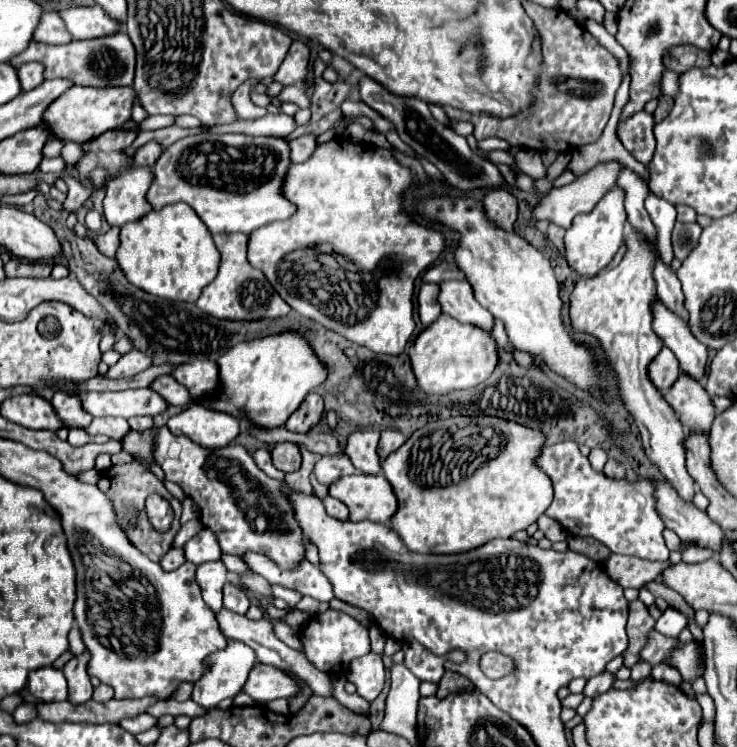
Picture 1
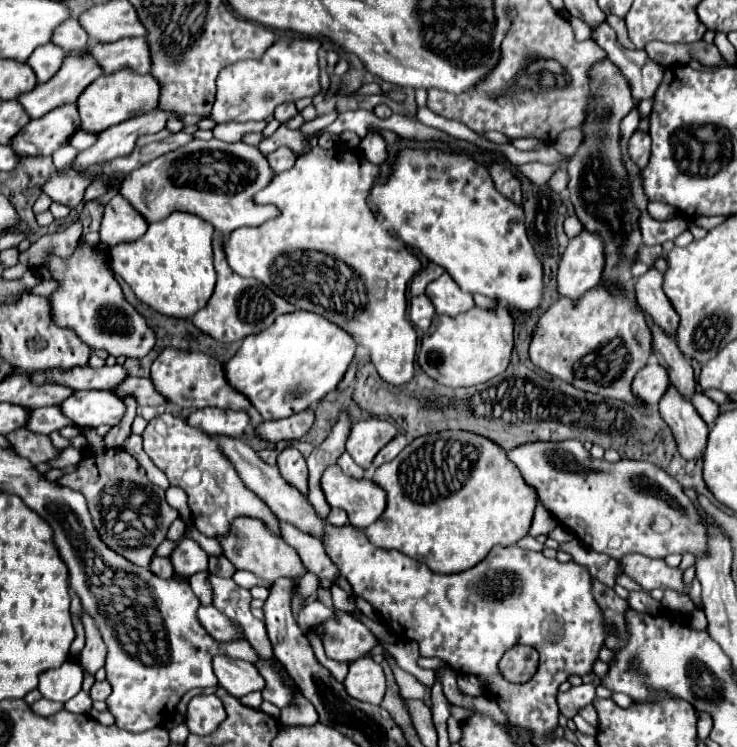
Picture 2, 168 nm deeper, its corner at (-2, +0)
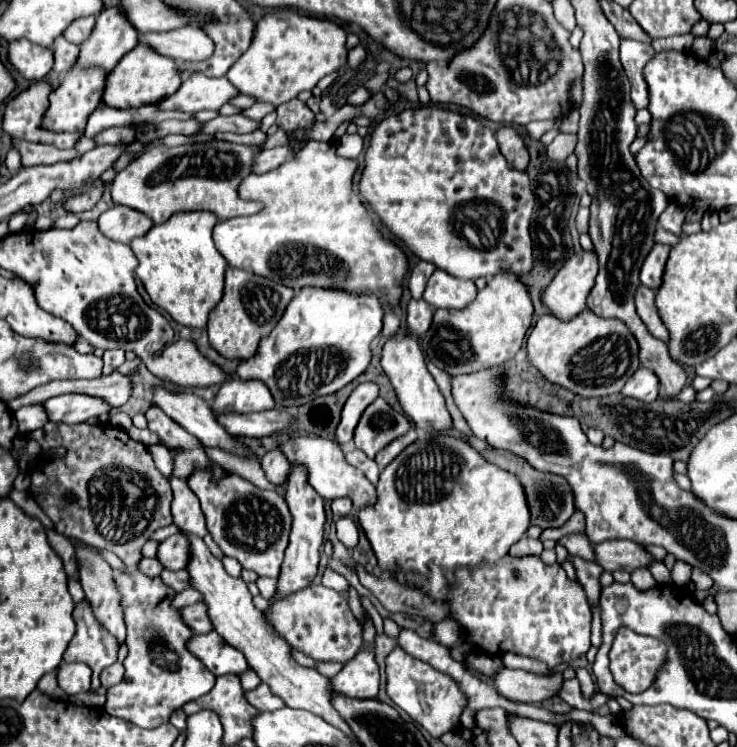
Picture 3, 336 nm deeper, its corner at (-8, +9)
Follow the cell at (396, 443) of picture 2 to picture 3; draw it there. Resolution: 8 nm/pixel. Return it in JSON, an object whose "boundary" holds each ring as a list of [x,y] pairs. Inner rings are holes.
{"boundary":[[[409,429],[405,435],[401,435],[399,439],[391,441],[391,443],[389,443],[383,451],[379,451],[379,455],[375,457],[379,469],[385,469],[385,467],[387,467],[407,445],[411,445],[415,439],[417,439],[417,431],[415,431],[415,429]]]}

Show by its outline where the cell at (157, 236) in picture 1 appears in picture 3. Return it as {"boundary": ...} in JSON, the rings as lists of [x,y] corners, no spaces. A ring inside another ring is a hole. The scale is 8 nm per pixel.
{"boundary":[[[179,211],[167,223],[153,225],[143,237],[131,241],[131,249],[139,259],[135,275],[145,285],[151,301],[167,311],[185,327],[203,329],[209,311],[223,295],[223,271],[227,261],[215,251],[211,231],[217,215],[211,211]]]}

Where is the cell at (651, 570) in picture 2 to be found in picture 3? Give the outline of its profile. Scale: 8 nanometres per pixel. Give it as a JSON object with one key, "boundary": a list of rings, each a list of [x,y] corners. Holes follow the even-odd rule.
{"boundary":[[[603,541],[595,545],[597,563],[607,571],[619,571],[625,569],[633,573],[635,569],[649,569],[649,565],[655,561],[655,557],[639,543],[635,541]]]}

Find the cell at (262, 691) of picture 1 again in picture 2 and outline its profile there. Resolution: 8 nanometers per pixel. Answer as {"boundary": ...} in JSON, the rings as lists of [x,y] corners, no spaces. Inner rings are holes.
{"boundary":[[[215,656],[213,672],[219,678],[219,686],[223,686],[235,698],[241,698],[249,692],[265,688],[265,680],[257,672],[257,668],[245,660]]]}

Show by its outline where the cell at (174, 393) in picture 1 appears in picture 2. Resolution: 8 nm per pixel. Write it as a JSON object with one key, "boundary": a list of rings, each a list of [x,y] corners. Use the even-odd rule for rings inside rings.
{"boundary":[[[127,376],[127,380],[123,380],[117,388],[113,388],[113,394],[121,396],[121,400],[127,396],[133,396],[139,406],[163,406],[165,404],[165,398],[155,392],[151,378]]]}

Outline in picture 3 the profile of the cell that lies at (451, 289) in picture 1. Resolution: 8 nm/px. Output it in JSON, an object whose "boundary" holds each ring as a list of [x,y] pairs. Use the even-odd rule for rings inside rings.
{"boundary":[[[437,269],[427,283],[423,299],[433,309],[463,309],[475,299],[475,295],[477,287],[473,281],[463,281]]]}

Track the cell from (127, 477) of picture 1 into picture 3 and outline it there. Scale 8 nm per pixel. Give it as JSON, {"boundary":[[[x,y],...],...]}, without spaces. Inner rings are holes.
{"boundary":[[[49,421],[45,427],[41,427],[39,431],[33,431],[27,437],[39,441],[43,449],[51,449],[57,445],[67,447],[65,457],[41,461],[41,465],[35,463],[35,467],[31,469],[29,493],[41,505],[41,509],[51,517],[51,521],[55,523],[55,531],[63,533],[65,537],[83,539],[89,545],[109,549],[125,563],[125,567],[135,569],[135,565],[139,565],[139,561],[143,559],[141,547],[151,539],[151,535],[157,529],[173,521],[171,485],[155,467],[147,447],[139,441],[133,441],[127,435],[127,431],[117,429],[113,425],[87,425],[87,423],[67,425],[67,423]],[[63,495],[75,495],[75,503],[65,505]]]}

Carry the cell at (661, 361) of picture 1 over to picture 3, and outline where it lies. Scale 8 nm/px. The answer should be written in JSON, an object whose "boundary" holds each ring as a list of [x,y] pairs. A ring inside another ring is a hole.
{"boundary":[[[637,369],[631,379],[625,383],[623,395],[631,395],[633,399],[643,399],[645,403],[651,403],[657,399],[659,395],[659,379],[655,373],[651,373],[651,369]]]}

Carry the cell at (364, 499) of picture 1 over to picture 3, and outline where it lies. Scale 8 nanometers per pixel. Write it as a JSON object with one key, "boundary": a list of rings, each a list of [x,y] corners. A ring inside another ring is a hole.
{"boundary":[[[291,437],[289,441],[285,441],[281,445],[281,449],[285,451],[289,463],[297,461],[297,463],[303,463],[307,467],[309,483],[313,485],[313,489],[323,499],[333,501],[333,499],[339,499],[339,497],[349,497],[357,511],[375,503],[375,497],[377,497],[375,485],[357,467],[351,467],[345,461],[345,455],[335,441],[323,439],[323,437]]]}

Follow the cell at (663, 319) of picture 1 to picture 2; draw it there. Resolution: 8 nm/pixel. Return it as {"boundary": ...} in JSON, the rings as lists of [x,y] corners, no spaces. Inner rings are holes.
{"boundary":[[[649,268],[645,274],[637,278],[635,292],[637,292],[637,302],[641,310],[645,310],[655,324],[659,324],[669,336],[675,336],[677,330],[677,312],[669,304],[669,298],[665,296],[663,288],[663,274],[657,268]]]}

